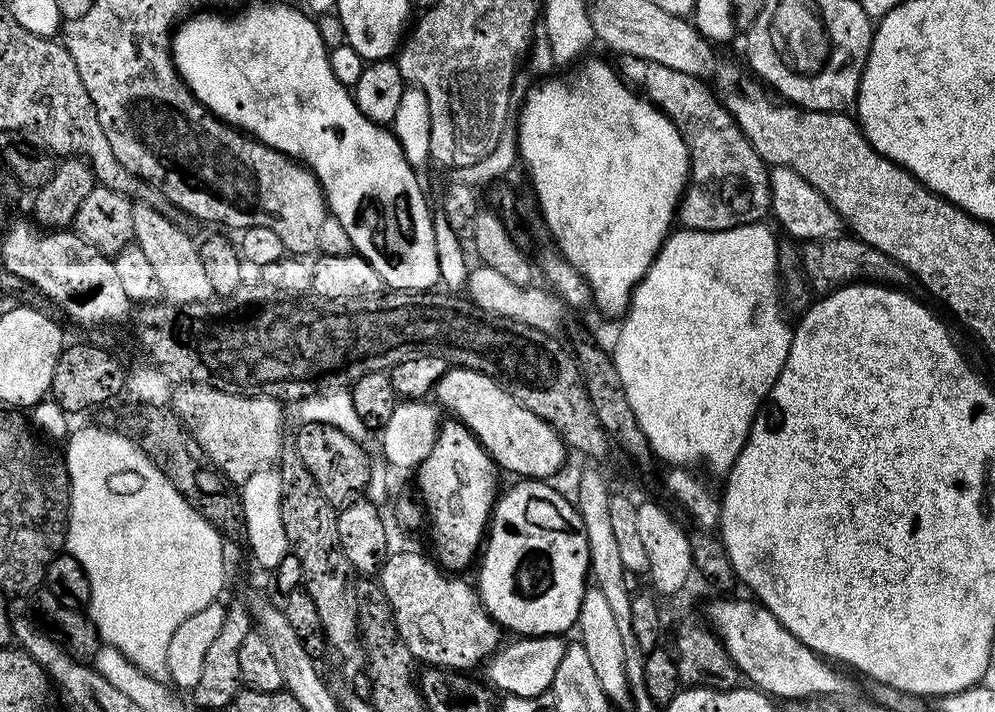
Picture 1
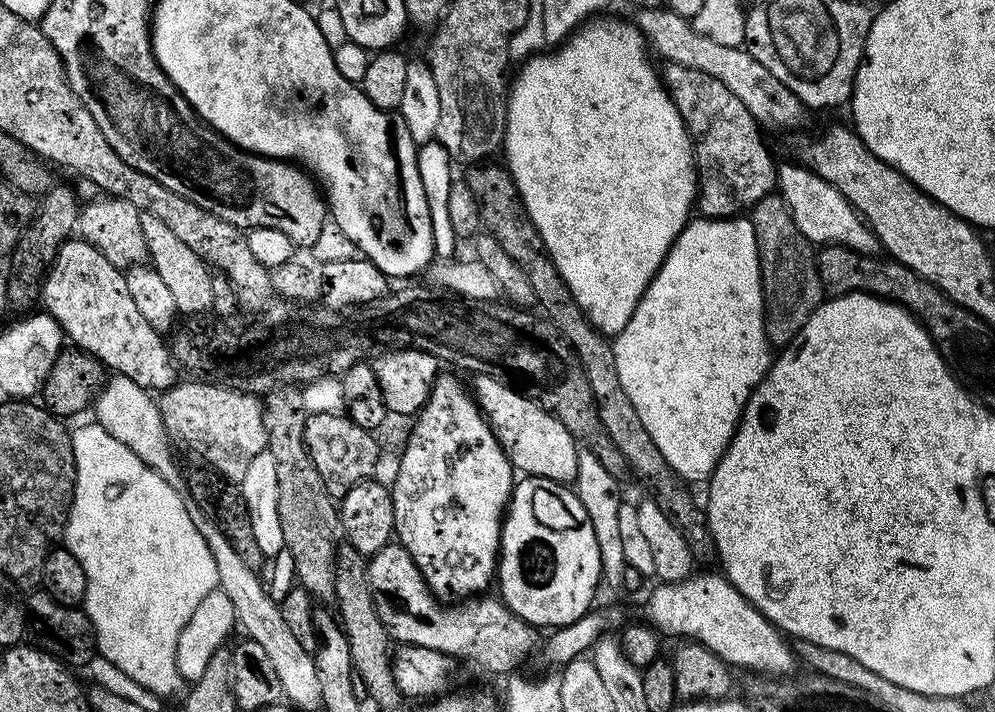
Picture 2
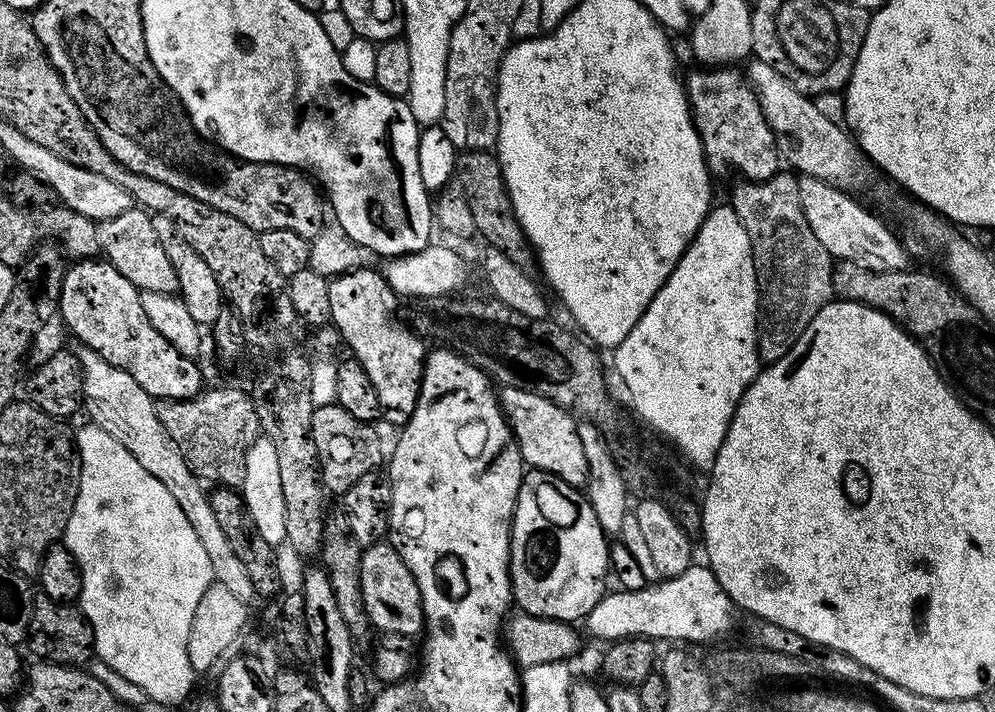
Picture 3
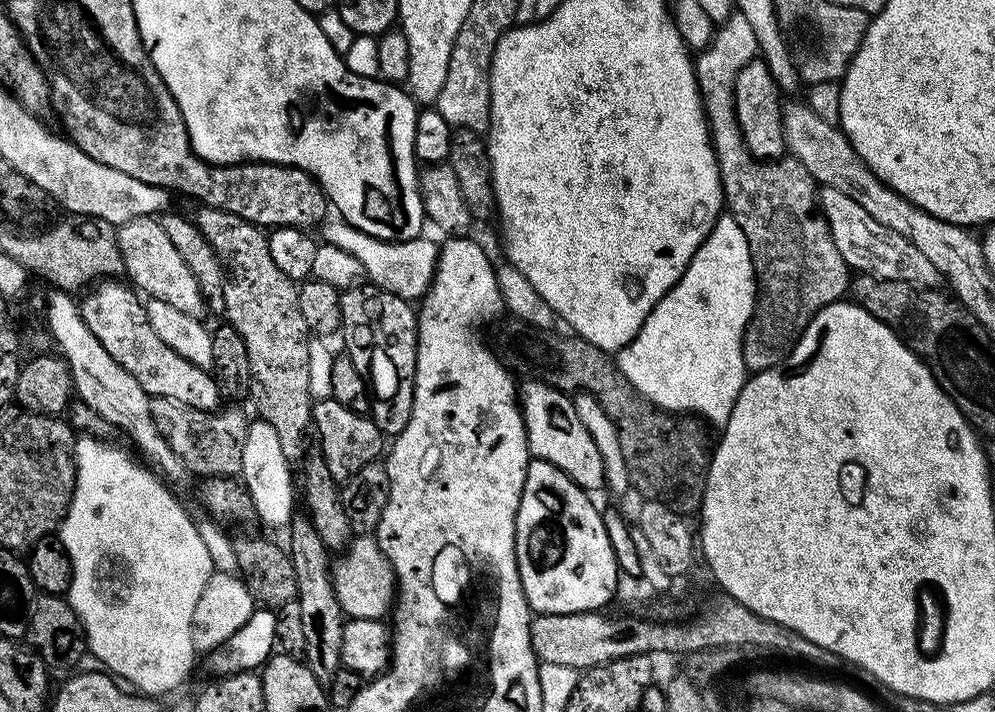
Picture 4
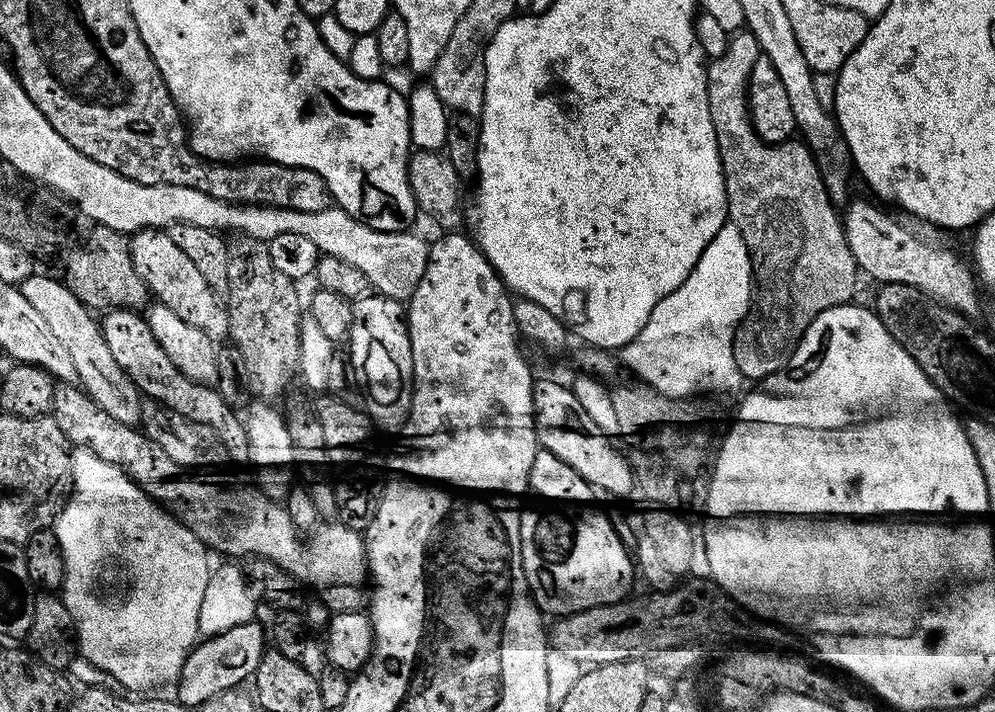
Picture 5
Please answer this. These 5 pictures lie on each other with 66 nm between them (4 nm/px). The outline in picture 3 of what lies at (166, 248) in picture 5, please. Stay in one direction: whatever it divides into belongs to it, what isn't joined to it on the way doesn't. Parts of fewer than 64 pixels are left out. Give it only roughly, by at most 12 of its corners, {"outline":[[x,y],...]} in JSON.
{"outline":[[139,206],[99,221],[100,247],[145,292],[180,283]]}

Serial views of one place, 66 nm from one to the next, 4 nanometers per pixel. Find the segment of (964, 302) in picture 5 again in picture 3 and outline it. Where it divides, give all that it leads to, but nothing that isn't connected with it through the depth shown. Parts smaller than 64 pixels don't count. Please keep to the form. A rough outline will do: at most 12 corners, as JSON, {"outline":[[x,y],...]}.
{"outline":[[813,176],[802,214],[833,258],[909,267],[899,238],[857,197]]}

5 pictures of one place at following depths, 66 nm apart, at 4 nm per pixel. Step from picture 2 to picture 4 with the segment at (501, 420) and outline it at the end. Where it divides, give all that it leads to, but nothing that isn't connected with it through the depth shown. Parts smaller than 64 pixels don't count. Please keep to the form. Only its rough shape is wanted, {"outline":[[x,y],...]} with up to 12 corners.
{"outline":[[519,385],[528,451],[589,494],[602,454],[569,393]]}

